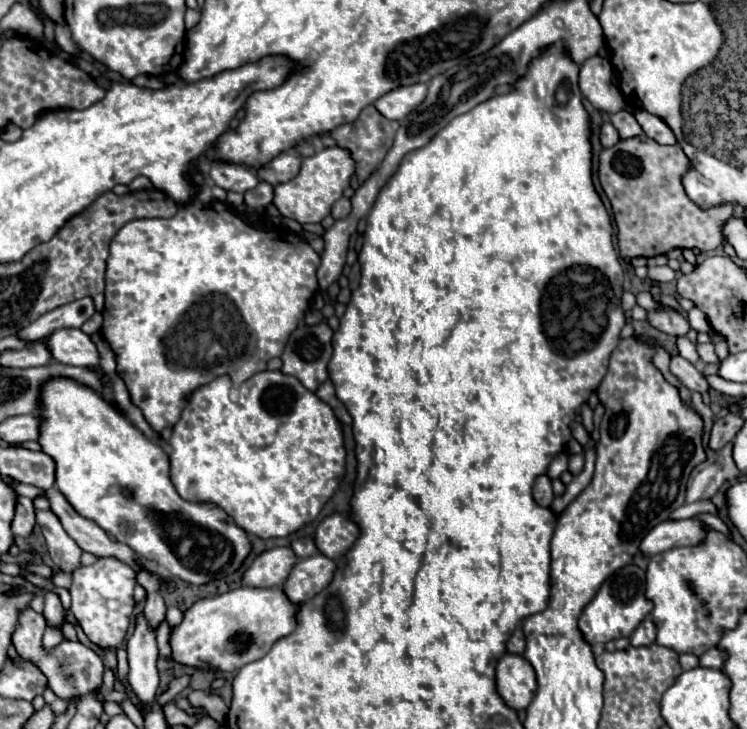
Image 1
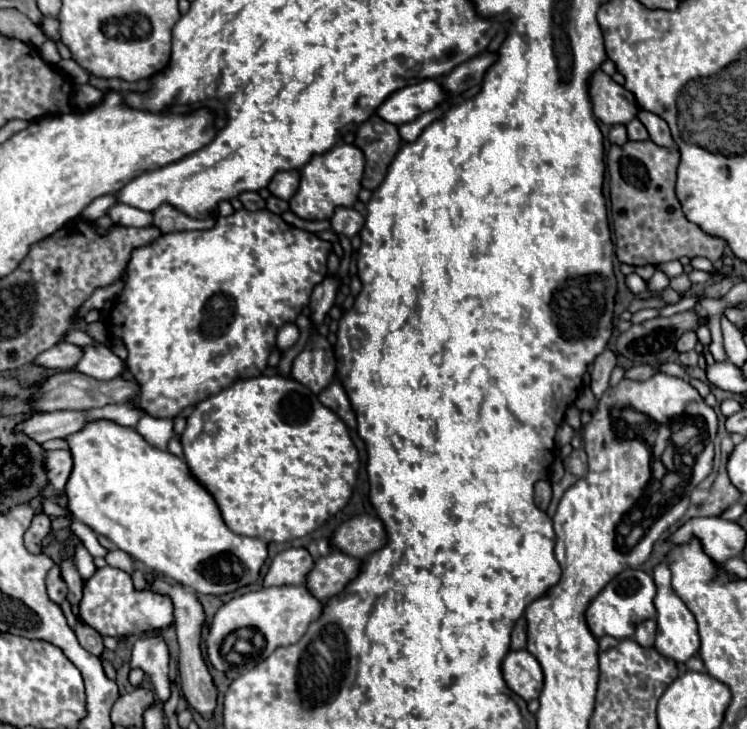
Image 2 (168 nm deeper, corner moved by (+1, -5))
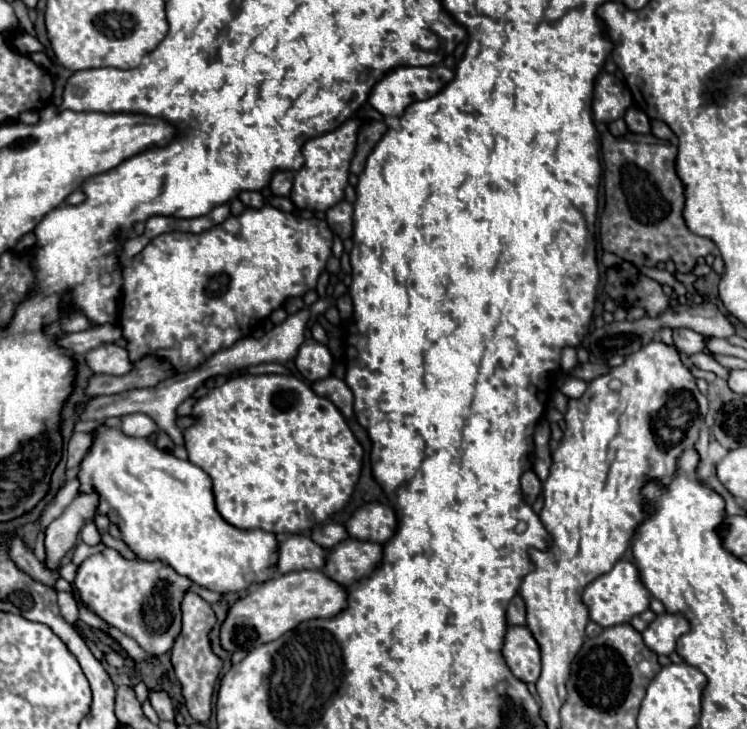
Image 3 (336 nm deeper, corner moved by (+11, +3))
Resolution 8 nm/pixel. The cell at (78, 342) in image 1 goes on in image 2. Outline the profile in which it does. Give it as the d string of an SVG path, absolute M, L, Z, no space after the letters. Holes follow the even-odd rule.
M95 341L93 345L87 345L81 349L83 349L83 355L75 365L79 373L85 373L95 379L103 379L103 381L121 375L123 361L105 343Z

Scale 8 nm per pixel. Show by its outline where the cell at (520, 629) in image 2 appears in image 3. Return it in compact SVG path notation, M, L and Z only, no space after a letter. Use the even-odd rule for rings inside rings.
M515 595L507 609L507 623L509 625L525 625L525 603L521 595Z

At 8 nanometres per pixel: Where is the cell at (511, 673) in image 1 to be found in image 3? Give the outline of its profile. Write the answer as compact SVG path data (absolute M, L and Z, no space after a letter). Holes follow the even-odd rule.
M525 625L509 627L503 645L503 657L511 673L525 681L535 683L541 675L541 647Z

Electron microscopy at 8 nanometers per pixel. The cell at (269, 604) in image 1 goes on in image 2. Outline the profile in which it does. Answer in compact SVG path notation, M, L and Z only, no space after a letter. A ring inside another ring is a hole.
M303 585L267 587L267 589L259 589L259 591L251 591L251 593L233 597L231 601L227 601L225 605L221 605L217 609L217 613L209 625L209 633L207 633L207 641L205 641L209 663L219 671L229 671L229 663L221 655L221 645L223 645L225 637L229 633L233 633L235 629L241 629L241 627L259 629L265 637L265 651L267 651L267 655L271 655L281 645L297 643L305 635L309 623L319 617L319 611L321 611L321 603Z

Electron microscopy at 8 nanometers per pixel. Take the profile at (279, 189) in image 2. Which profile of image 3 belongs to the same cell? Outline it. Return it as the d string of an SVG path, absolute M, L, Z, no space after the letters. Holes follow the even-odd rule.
M277 171L271 179L271 191L279 197L289 197L293 187L293 171Z

